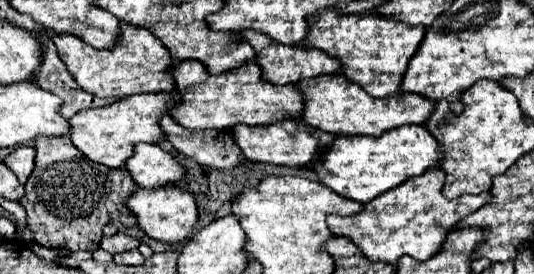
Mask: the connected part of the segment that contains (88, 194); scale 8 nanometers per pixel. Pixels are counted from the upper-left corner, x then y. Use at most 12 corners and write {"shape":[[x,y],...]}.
{"shape":[[37,136],[19,204],[39,246],[95,252],[137,226],[129,172]]}

